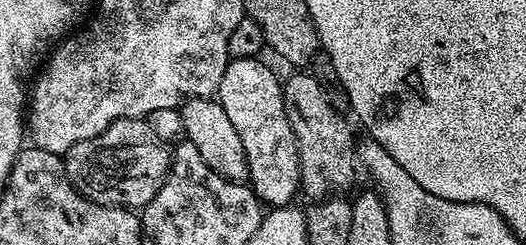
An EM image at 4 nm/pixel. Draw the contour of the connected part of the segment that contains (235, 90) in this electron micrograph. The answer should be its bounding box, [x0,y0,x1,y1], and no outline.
[216,59,300,209]

